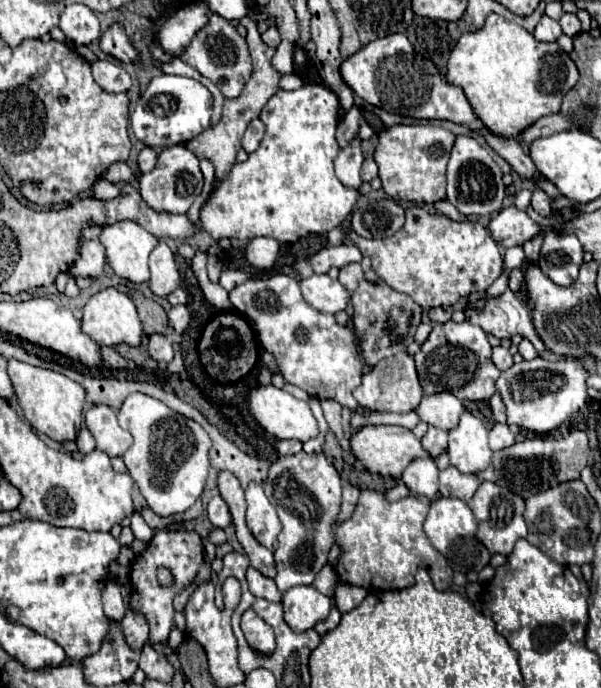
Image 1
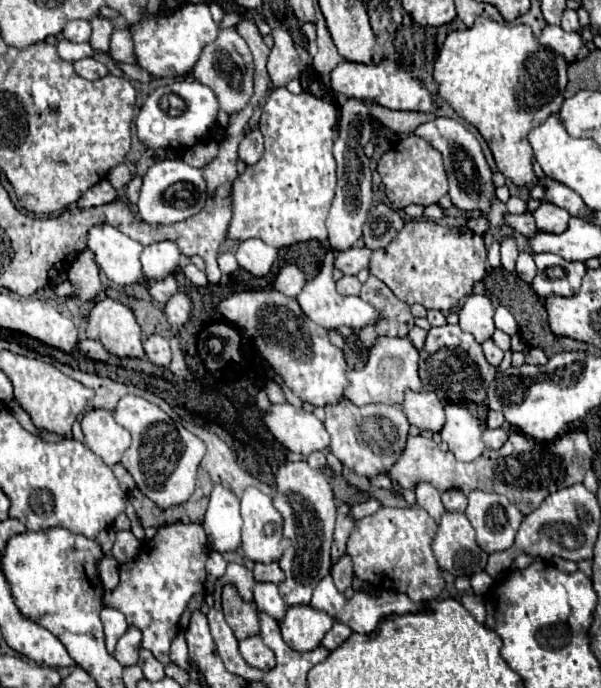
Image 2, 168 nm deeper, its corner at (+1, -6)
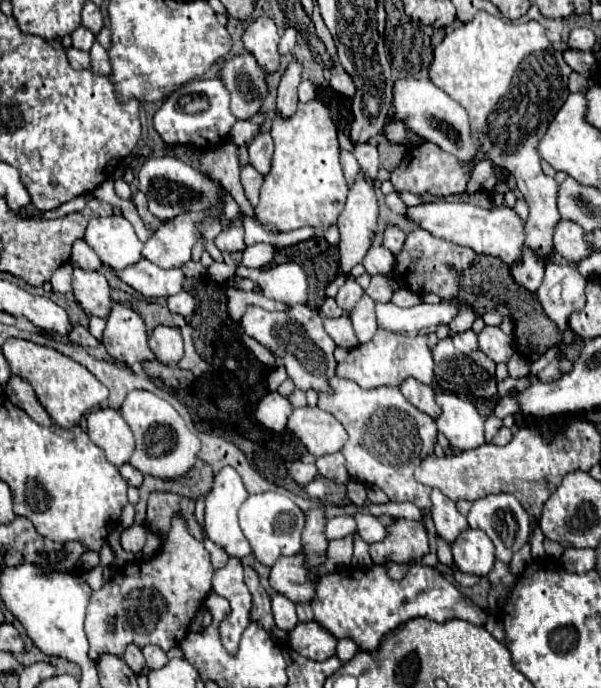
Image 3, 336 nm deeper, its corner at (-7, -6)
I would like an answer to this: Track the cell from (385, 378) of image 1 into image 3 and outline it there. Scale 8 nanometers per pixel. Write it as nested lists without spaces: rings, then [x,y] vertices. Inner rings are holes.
[[[378,328],[376,336],[350,350],[348,358],[338,364],[336,374],[340,378],[354,380],[362,388],[376,388],[376,386],[400,386],[404,378],[414,376],[422,384],[432,384],[434,380],[434,360],[428,348],[426,336],[402,336],[384,328]]]

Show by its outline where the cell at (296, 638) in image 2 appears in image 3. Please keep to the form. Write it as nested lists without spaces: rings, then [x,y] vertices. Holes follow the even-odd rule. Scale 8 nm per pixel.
[[[316,622],[298,624],[288,634],[288,644],[304,658],[318,660],[318,662],[328,660],[330,656],[336,654],[336,638],[326,630],[322,630]]]

